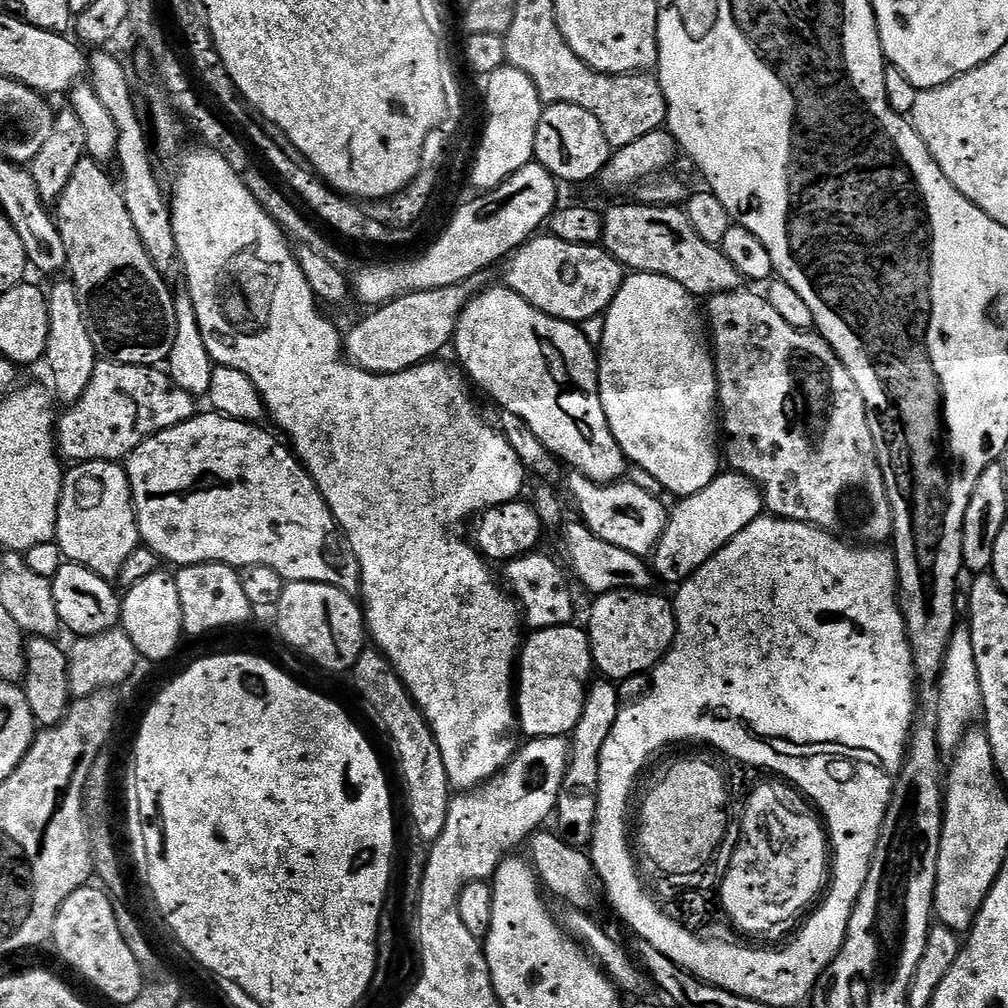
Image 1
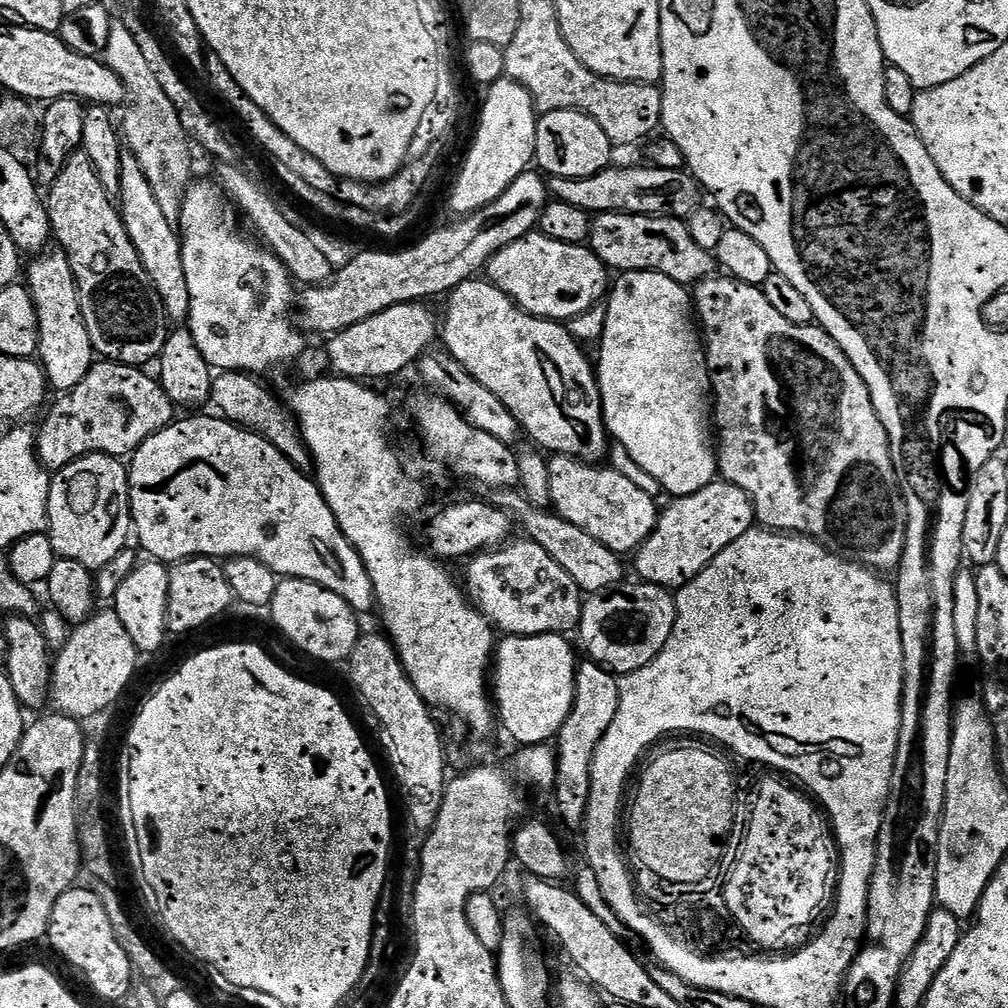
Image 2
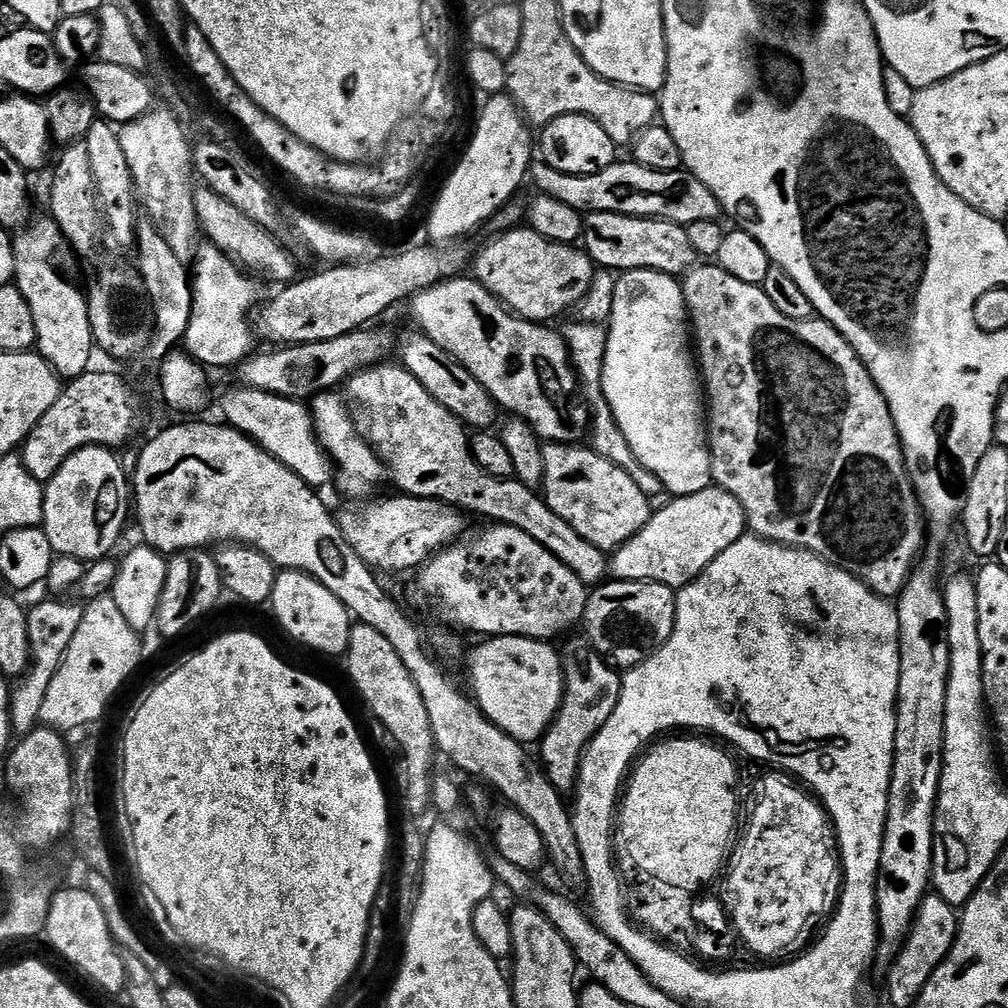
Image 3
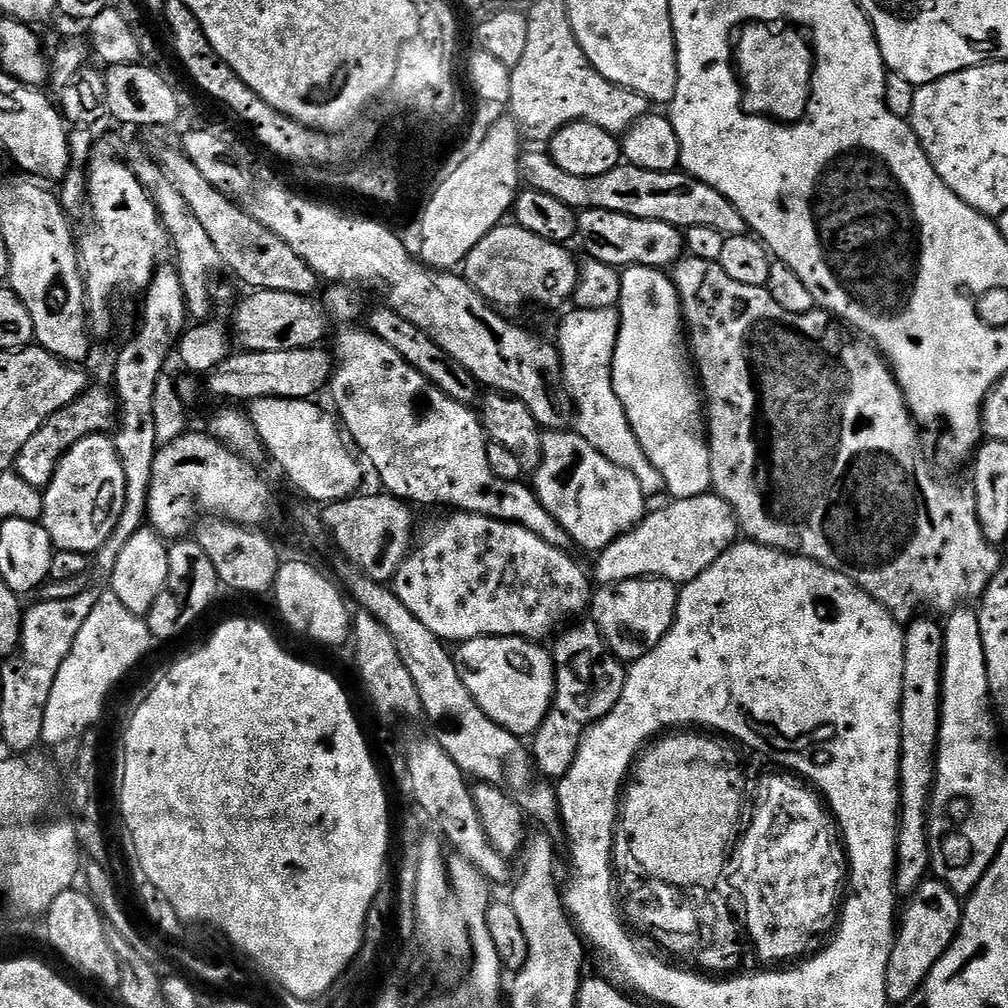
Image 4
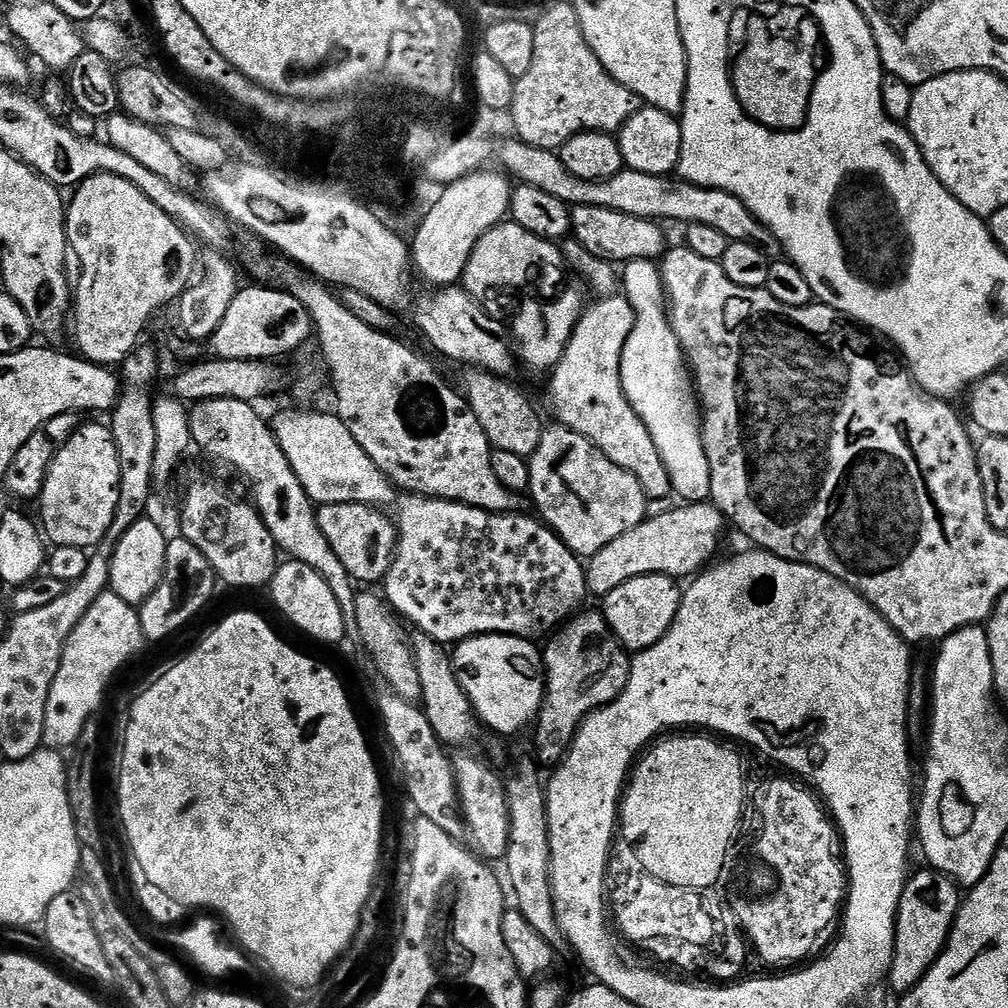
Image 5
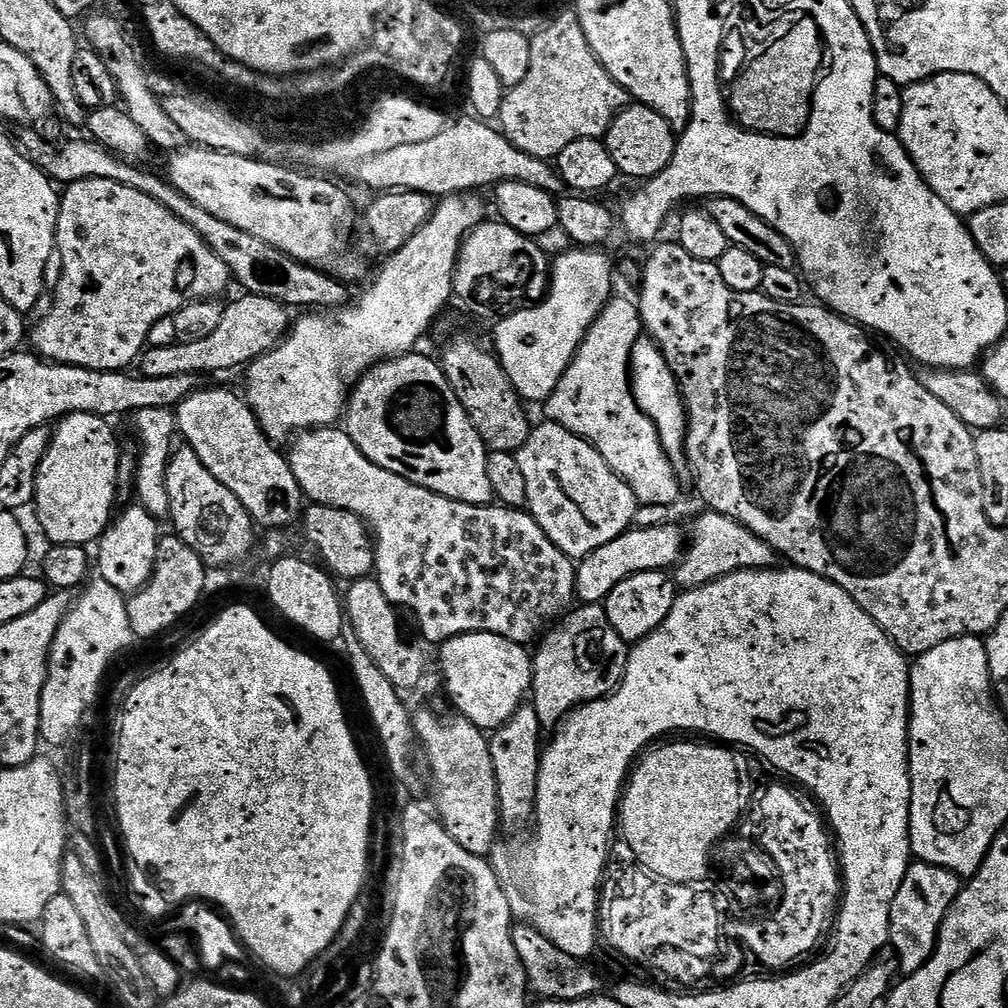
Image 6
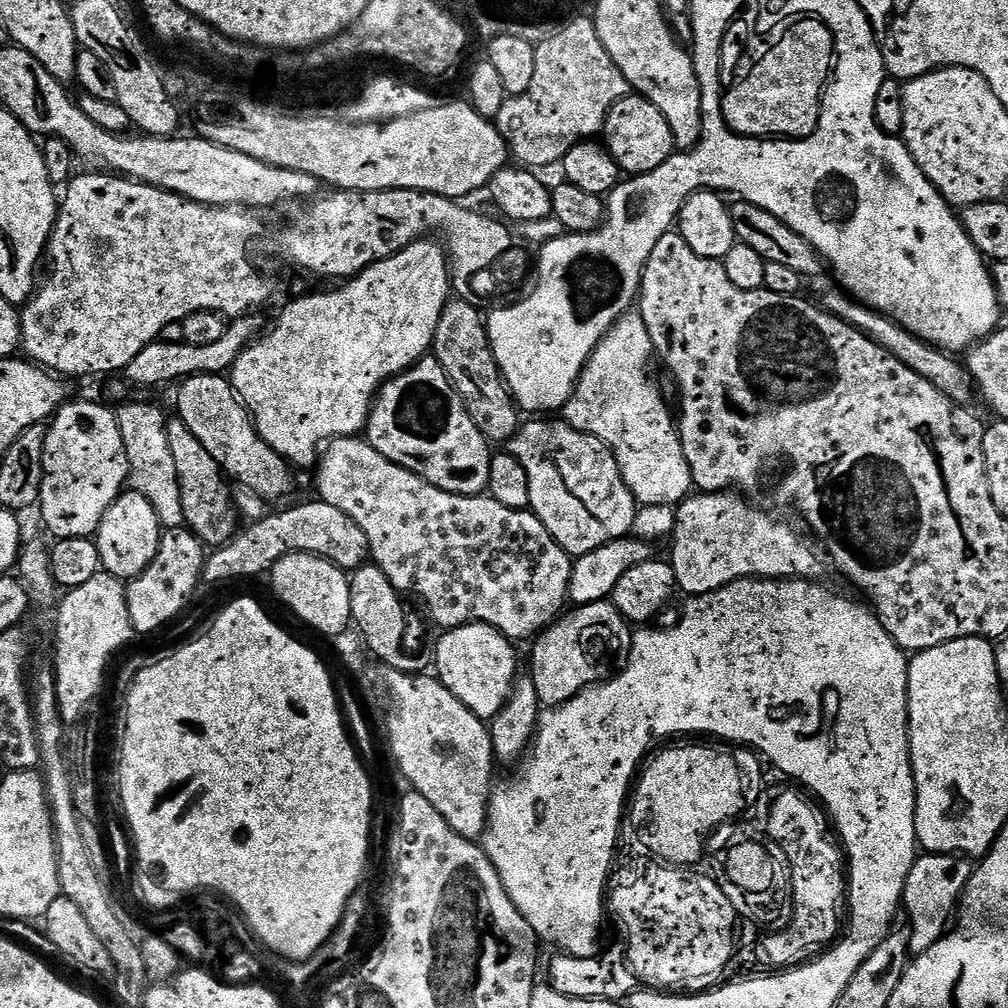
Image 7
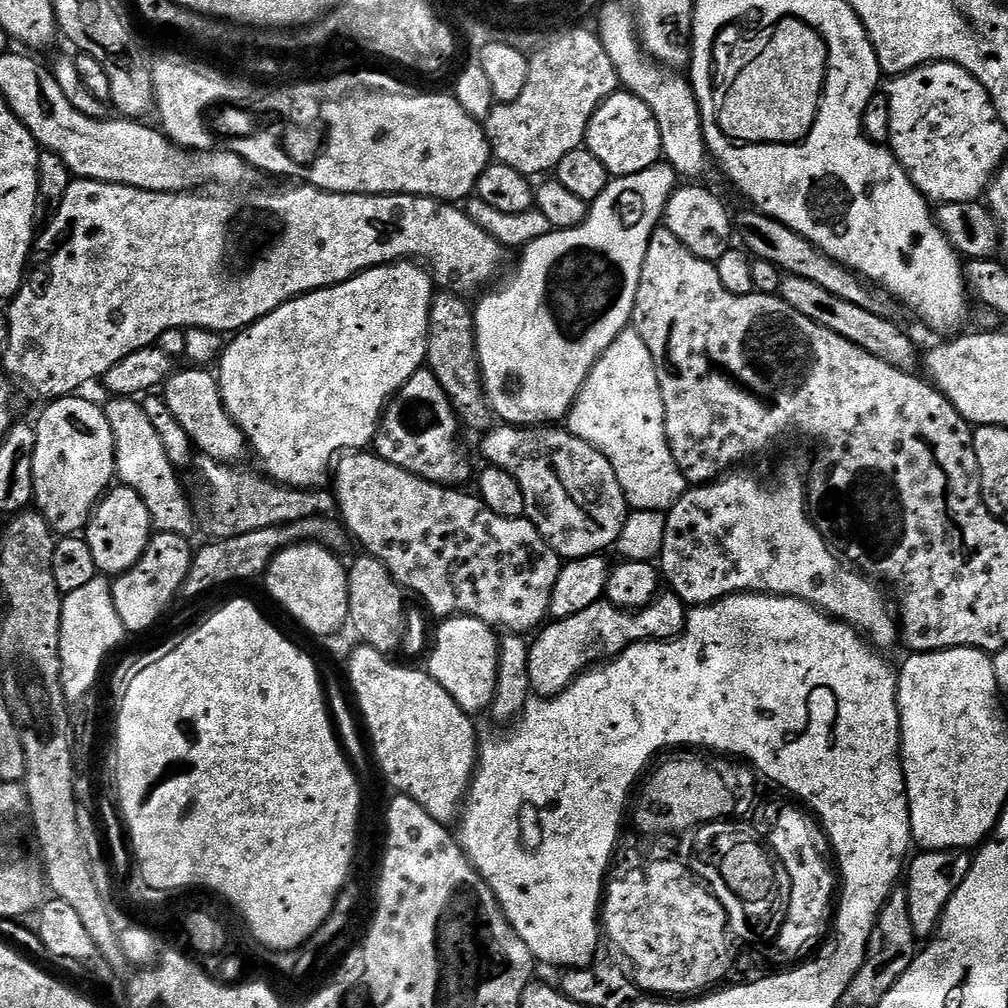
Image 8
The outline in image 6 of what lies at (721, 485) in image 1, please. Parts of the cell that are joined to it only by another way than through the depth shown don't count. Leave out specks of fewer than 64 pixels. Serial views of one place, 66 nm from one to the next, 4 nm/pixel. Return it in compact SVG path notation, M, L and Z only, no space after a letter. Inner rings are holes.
M679 523L633 527L623 532L614 542L594 550L576 564L576 596L584 604L600 604L608 599L610 590L626 578L643 572L663 572L679 565L686 551L686 536L680 533Z

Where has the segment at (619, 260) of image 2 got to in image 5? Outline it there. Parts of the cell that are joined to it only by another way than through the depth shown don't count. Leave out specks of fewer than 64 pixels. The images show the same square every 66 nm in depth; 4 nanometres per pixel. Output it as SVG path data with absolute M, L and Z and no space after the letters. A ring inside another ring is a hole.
M598 206L573 207L571 235L578 243L602 260L627 262L629 260L659 261L666 251L664 232L655 220L639 220L637 216L606 210Z

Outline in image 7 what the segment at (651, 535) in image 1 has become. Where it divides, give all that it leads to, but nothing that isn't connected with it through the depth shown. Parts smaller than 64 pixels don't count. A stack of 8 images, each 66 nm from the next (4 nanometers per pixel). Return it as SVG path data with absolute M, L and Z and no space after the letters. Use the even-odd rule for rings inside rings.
M532 418L532 420L523 425L516 435L516 439L511 441L510 451L514 458L518 458L518 462L522 462L522 470L526 470L526 478L530 482L530 502L528 508L533 512L542 522L542 526L546 526L548 533L554 537L564 547L568 555L575 558L577 556L585 556L594 550L598 550L602 546L606 546L615 540L623 540L632 531L632 523L638 511L638 503L632 495L631 490L626 486L626 482L620 473L618 462L612 457L612 452L605 444L598 438L594 438L585 432L579 432L577 428L572 428L567 422L561 422L556 418Z

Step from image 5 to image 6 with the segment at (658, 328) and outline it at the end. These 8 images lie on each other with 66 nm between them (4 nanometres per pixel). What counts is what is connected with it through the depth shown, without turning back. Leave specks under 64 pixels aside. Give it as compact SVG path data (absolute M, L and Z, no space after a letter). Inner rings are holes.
M642 338L632 351L632 392L640 403L640 408L656 423L664 448L673 458L685 455L684 440L688 437L688 409L684 407L684 393L680 391L680 381L659 344L652 338Z

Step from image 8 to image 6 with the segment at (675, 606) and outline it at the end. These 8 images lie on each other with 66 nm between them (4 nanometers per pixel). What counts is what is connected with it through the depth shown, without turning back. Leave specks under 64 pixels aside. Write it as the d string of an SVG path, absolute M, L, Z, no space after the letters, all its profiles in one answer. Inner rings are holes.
M584 604L580 609L569 611L539 641L540 649L532 656L532 691L530 703L540 719L541 729L559 729L560 725L572 715L576 709L616 691L624 680L630 659L630 644L618 634L618 630L610 624L606 610L600 604Z

